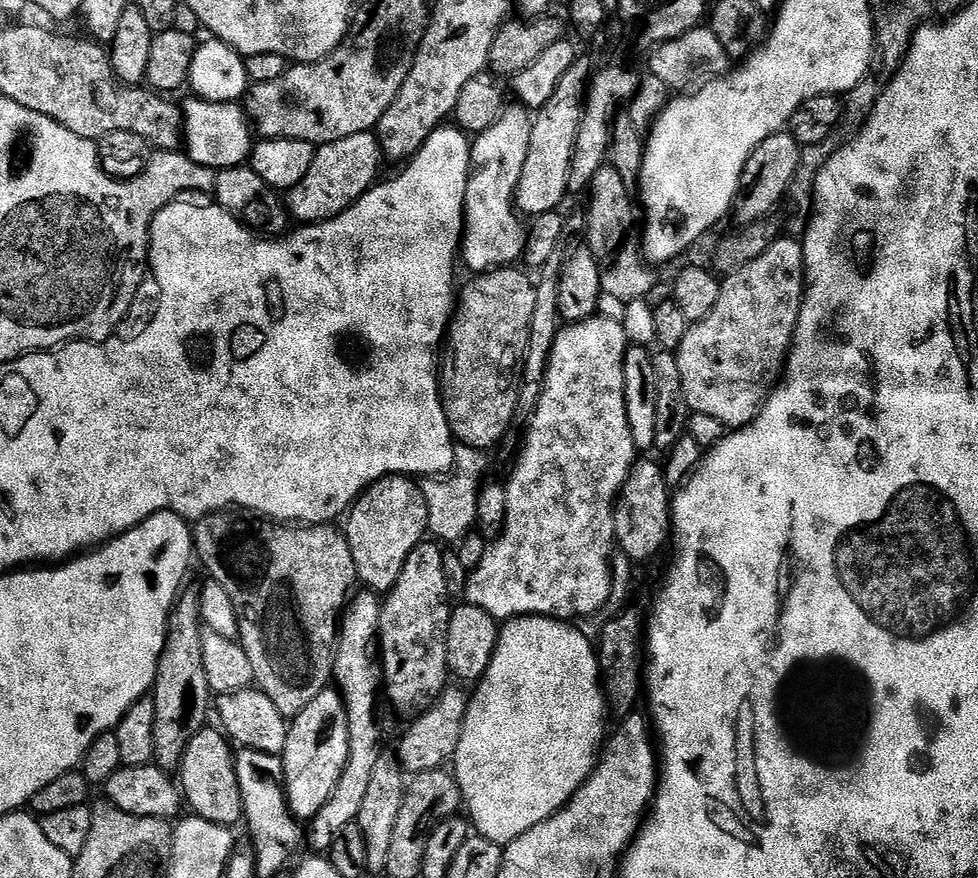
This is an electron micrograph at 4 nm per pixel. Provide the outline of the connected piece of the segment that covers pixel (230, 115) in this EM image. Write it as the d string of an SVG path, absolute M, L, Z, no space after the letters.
M199 98L191 99L182 104L186 155L193 162L213 170L241 167L251 157L254 147L254 132L250 127L247 111L236 102L223 104Z

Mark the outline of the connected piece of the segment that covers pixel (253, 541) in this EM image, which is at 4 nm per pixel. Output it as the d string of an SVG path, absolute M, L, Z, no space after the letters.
M221 510L199 517L191 529L190 540L194 545L195 555L196 552L200 555L200 560L204 563L205 570L208 571L207 575L216 580L218 586L222 586L222 590L226 590L226 594L230 594L230 602L234 602L236 621L240 624L238 642L246 650L246 658L250 658L255 687L264 692L266 698L270 698L270 702L274 702L274 706L278 706L278 710L285 718L296 717L321 691L329 687L332 680L332 657L338 638L338 621L350 596L348 587L356 580L356 567L354 558L350 554L347 535L341 529L339 532L336 526L326 524L289 526L287 523L273 522L268 518L257 518L255 515L245 514L240 510Z

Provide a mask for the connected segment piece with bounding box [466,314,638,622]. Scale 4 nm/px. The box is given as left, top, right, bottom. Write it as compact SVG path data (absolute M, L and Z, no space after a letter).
M599 314L577 324L561 327L556 335L552 352L548 355L548 367L545 370L543 388L536 407L530 413L532 421L528 424L528 433L525 434L524 445L520 448L520 457L517 458L516 465L512 468L512 477L506 480L508 497L506 498L504 533L487 545L482 562L479 562L477 568L468 573L467 603L486 610L486 614L490 614L498 622L512 620L515 616L548 616L552 620L576 622L581 618L595 617L610 598L611 554L616 539L612 514L620 488L626 482L633 464L638 459L638 449L630 434L630 422L626 418L624 375L622 374L624 351L629 347L630 343L624 336L622 324Z

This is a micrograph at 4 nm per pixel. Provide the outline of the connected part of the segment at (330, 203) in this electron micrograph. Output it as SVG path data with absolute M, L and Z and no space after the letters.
M363 132L319 145L305 178L287 193L286 207L289 215L295 221L300 220L299 223L309 224L330 220L344 212L377 181L376 176L383 156L379 137L372 132Z

